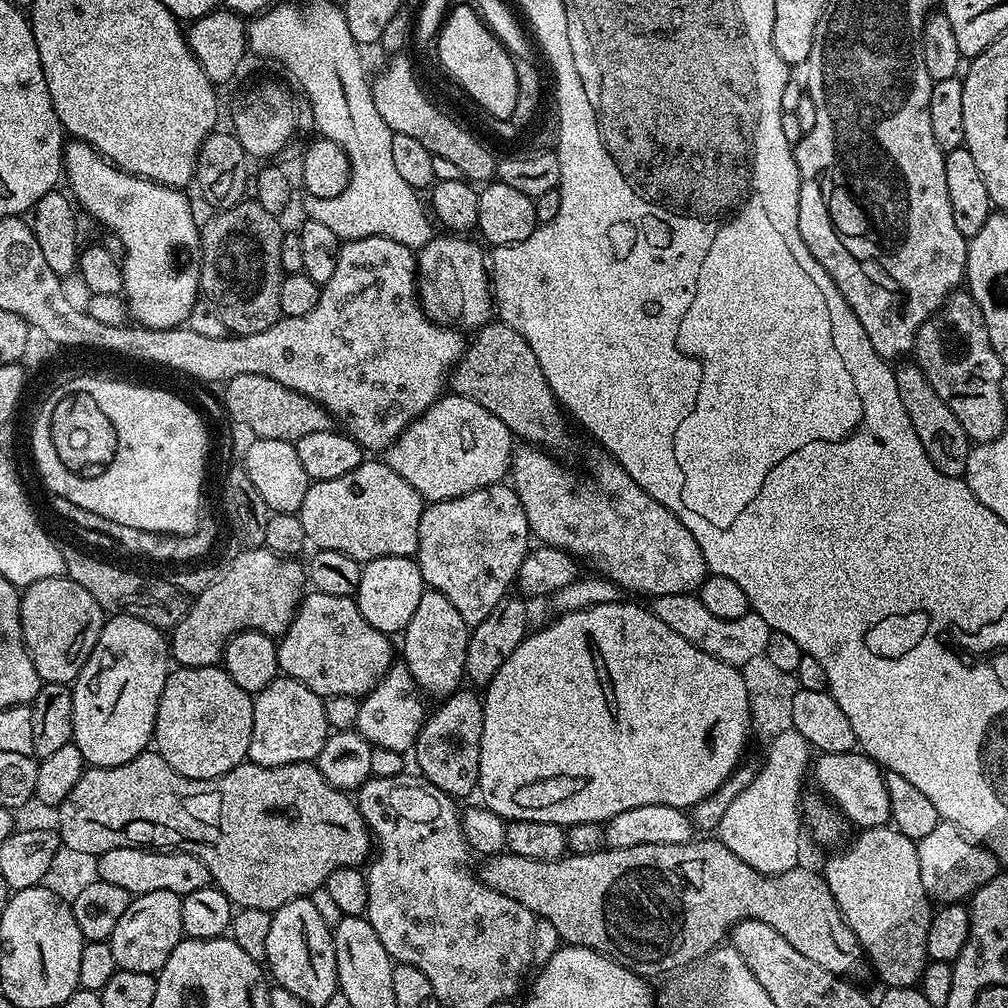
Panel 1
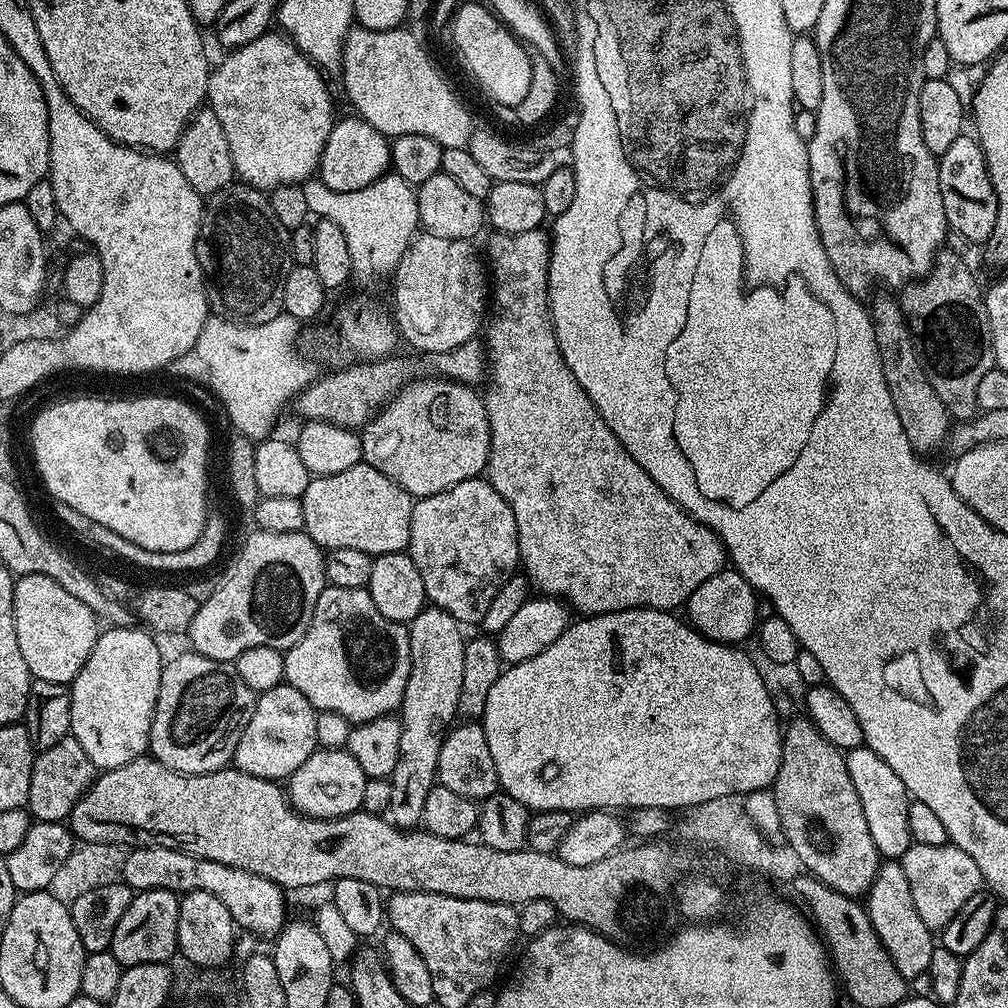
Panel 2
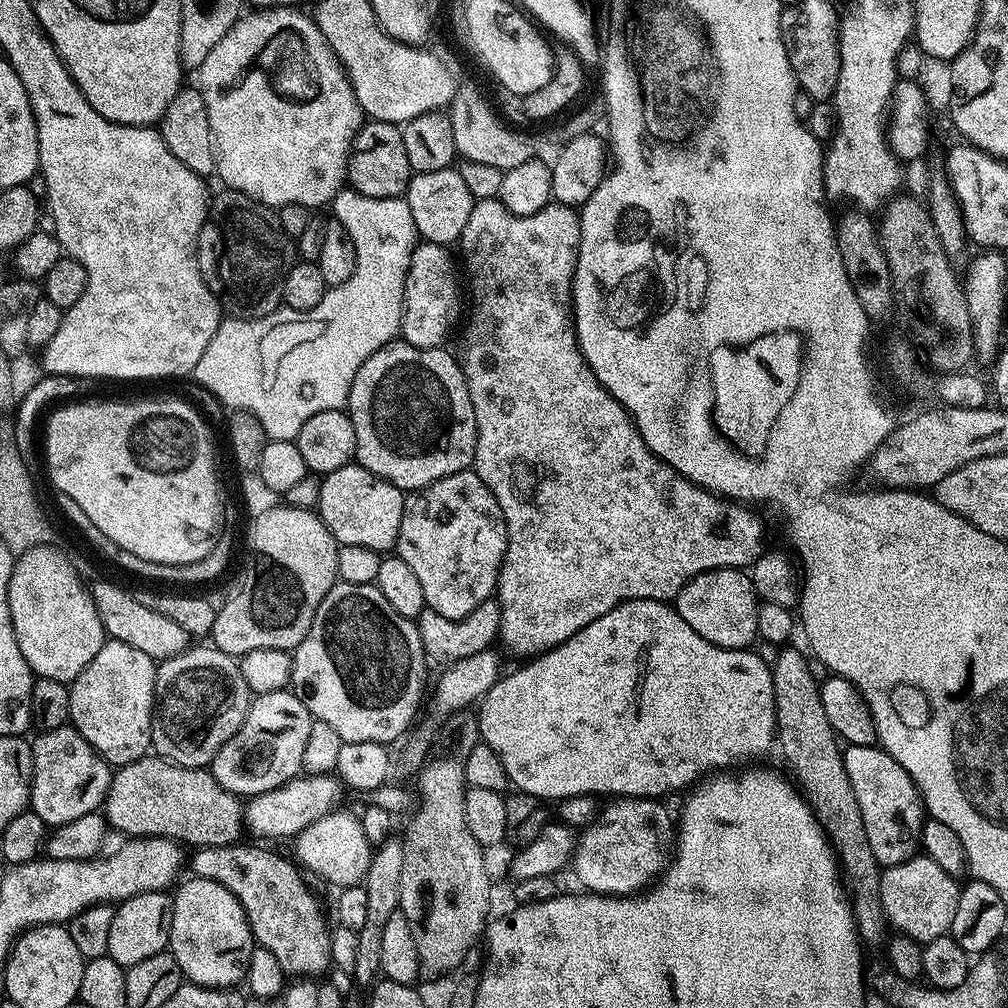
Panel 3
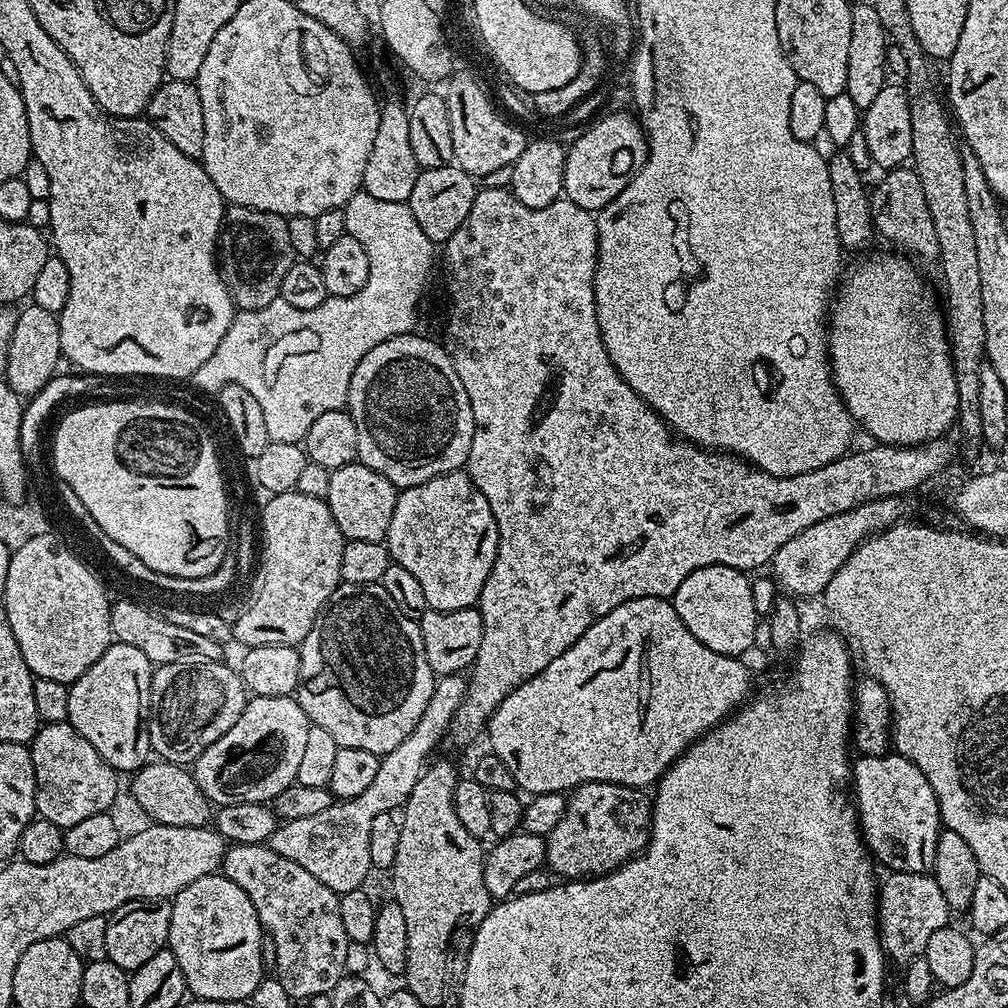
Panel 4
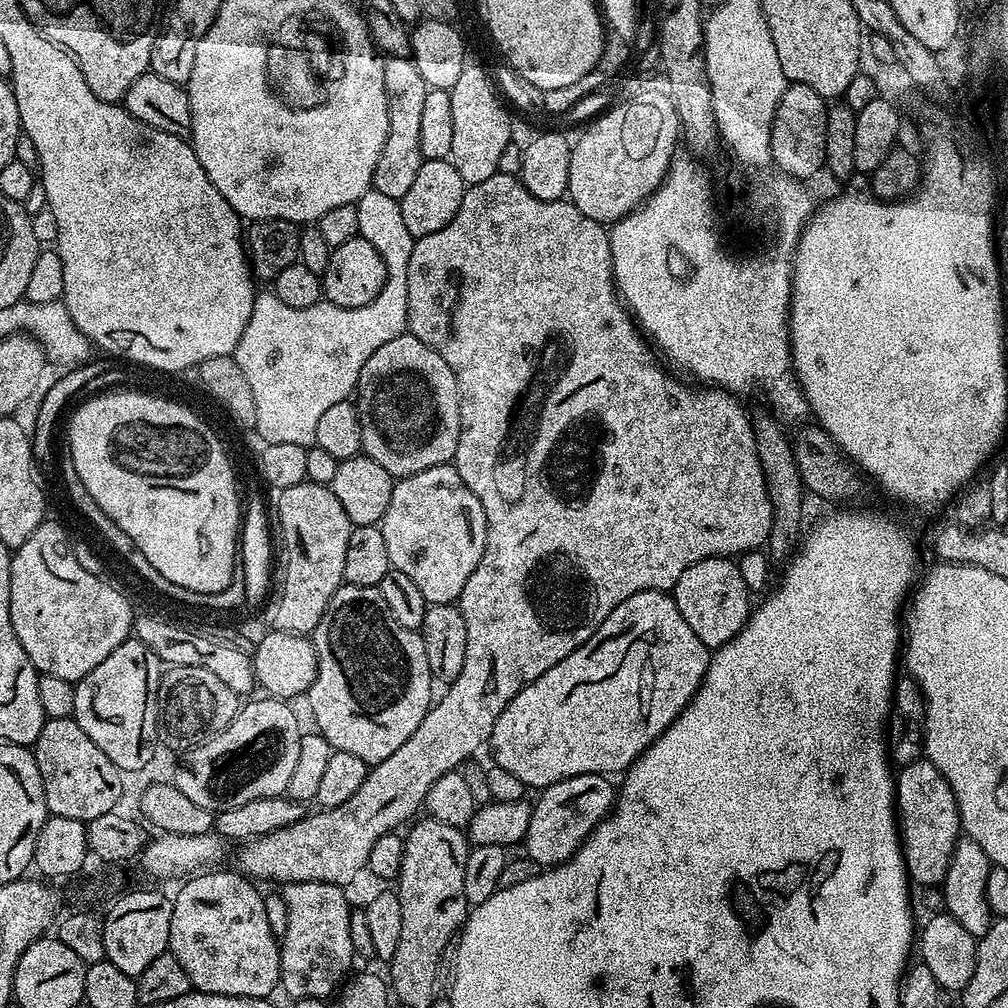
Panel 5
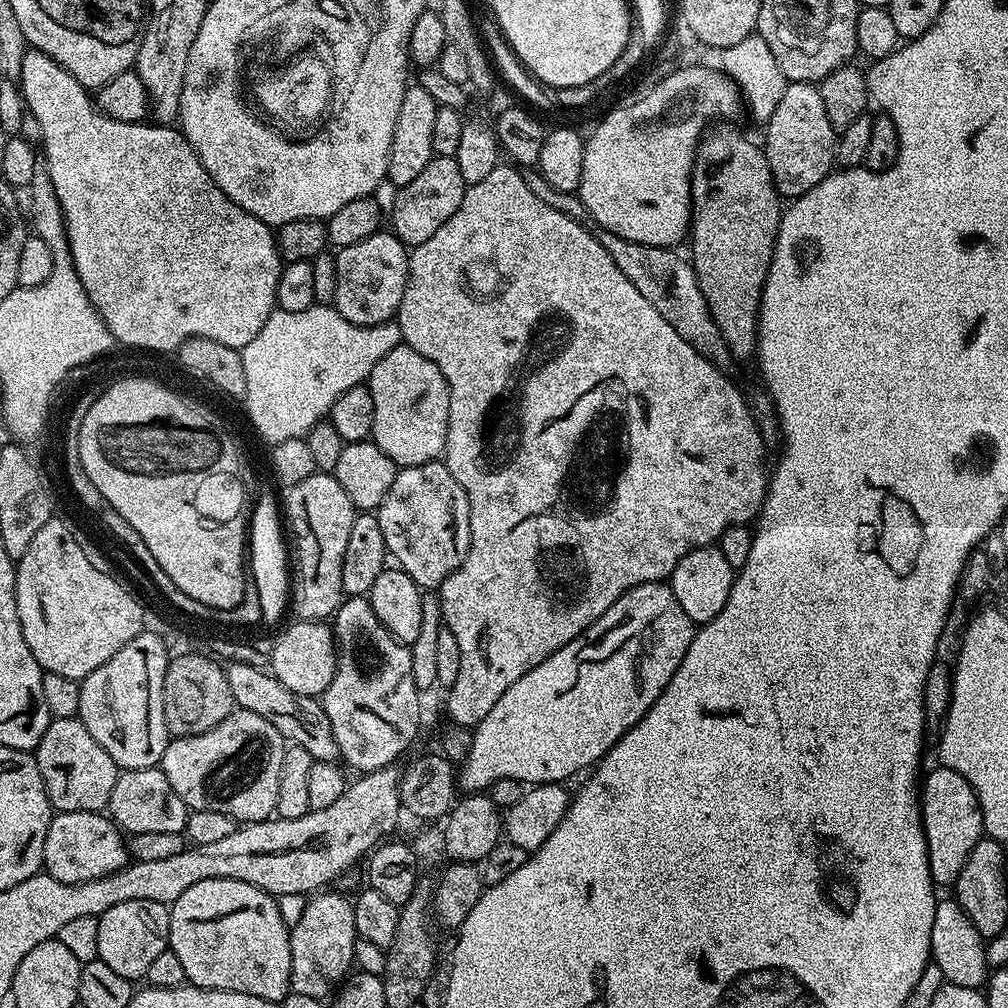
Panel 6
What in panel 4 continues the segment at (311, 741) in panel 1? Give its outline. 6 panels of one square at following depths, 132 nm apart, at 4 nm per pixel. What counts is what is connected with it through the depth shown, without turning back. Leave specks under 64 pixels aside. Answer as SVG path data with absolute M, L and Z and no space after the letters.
M252 696L242 714L218 742L206 746L190 771L202 794L213 805L275 801L287 787L296 783L298 766L306 743L308 716L292 696Z

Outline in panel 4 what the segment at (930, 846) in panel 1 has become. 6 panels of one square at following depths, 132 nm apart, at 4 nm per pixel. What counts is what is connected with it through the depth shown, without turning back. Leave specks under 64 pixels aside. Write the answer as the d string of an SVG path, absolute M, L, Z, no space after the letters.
M892 872L888 876L878 888L877 917L881 947L891 963L893 961L898 968L905 968L910 962L923 957L931 935L949 925L952 913L946 906L942 890L929 873Z

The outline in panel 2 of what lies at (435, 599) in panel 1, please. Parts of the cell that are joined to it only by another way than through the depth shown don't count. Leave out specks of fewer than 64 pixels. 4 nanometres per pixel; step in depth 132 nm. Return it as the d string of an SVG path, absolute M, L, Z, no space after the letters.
M425 606L407 625L407 630L410 678L398 709L402 738L398 745L398 766L394 766L390 777L392 789L386 813L387 819L401 830L415 829L421 823L427 795L438 784L438 754L460 711L458 698L462 694L462 654L466 643L466 636L460 633L460 621L435 606Z

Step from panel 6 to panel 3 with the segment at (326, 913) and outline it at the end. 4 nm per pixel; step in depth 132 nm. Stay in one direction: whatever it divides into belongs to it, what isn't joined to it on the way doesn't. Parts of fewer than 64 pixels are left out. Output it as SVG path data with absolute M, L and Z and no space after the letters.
M244 843L197 847L192 852L193 856L190 856L191 875L218 882L226 886L234 898L238 898L248 919L253 941L259 947L270 950L274 958L278 958L278 966L282 966L284 973L296 978L312 978L317 975L315 972L326 971L332 960L332 940L328 937L328 928L316 909L316 900L312 897L307 882L296 873L297 865L291 859L288 861L286 857L278 856L266 848L250 848Z

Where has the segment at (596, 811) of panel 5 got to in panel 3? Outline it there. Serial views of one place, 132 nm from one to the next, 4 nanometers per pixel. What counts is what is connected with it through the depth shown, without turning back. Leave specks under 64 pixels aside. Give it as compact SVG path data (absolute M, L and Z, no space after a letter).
M631 797L619 804L616 821L589 825L577 841L572 870L593 895L633 895L647 889L665 873L674 854L676 824L661 801Z

